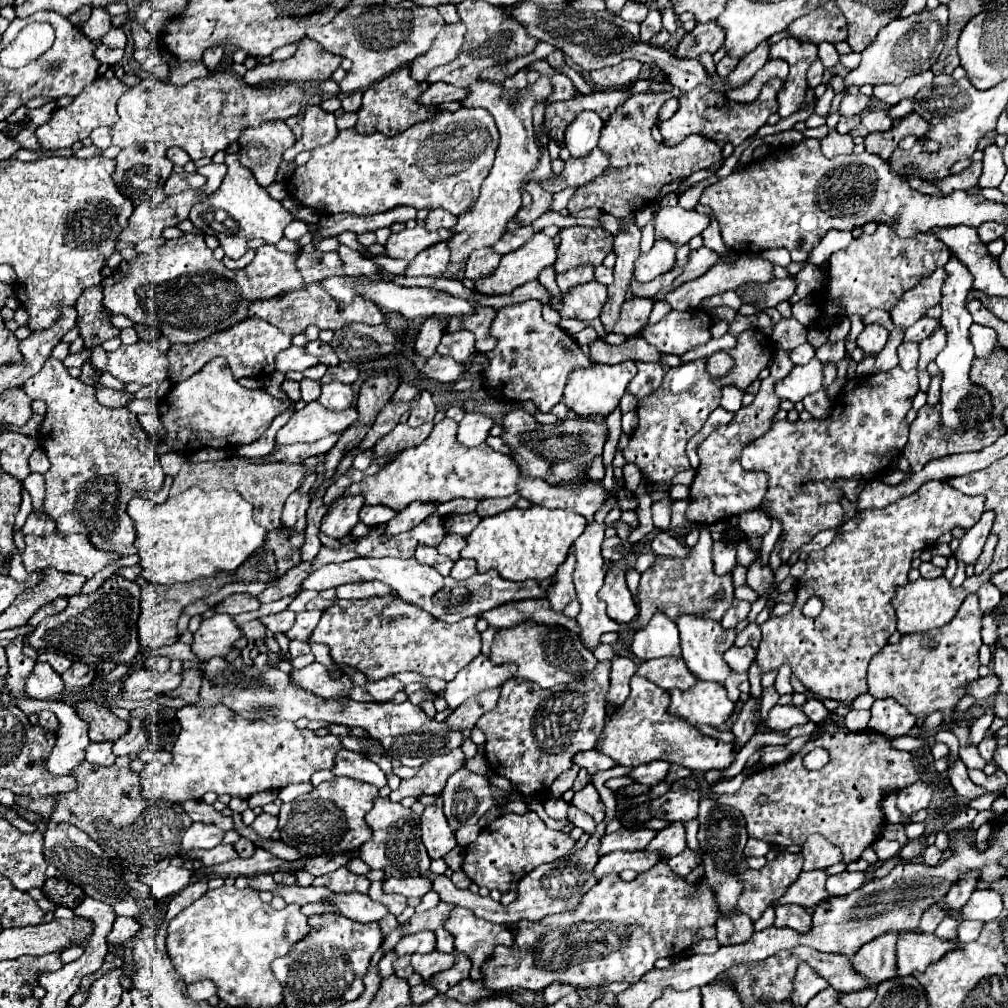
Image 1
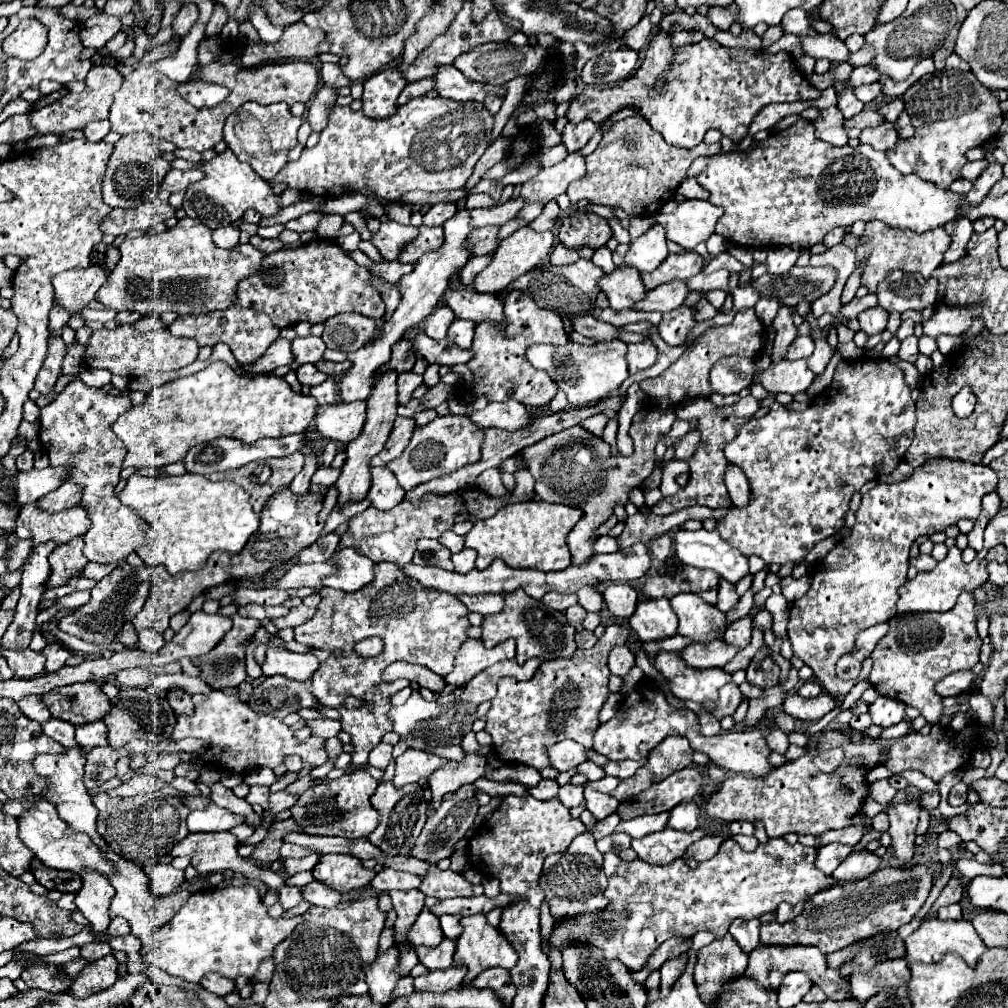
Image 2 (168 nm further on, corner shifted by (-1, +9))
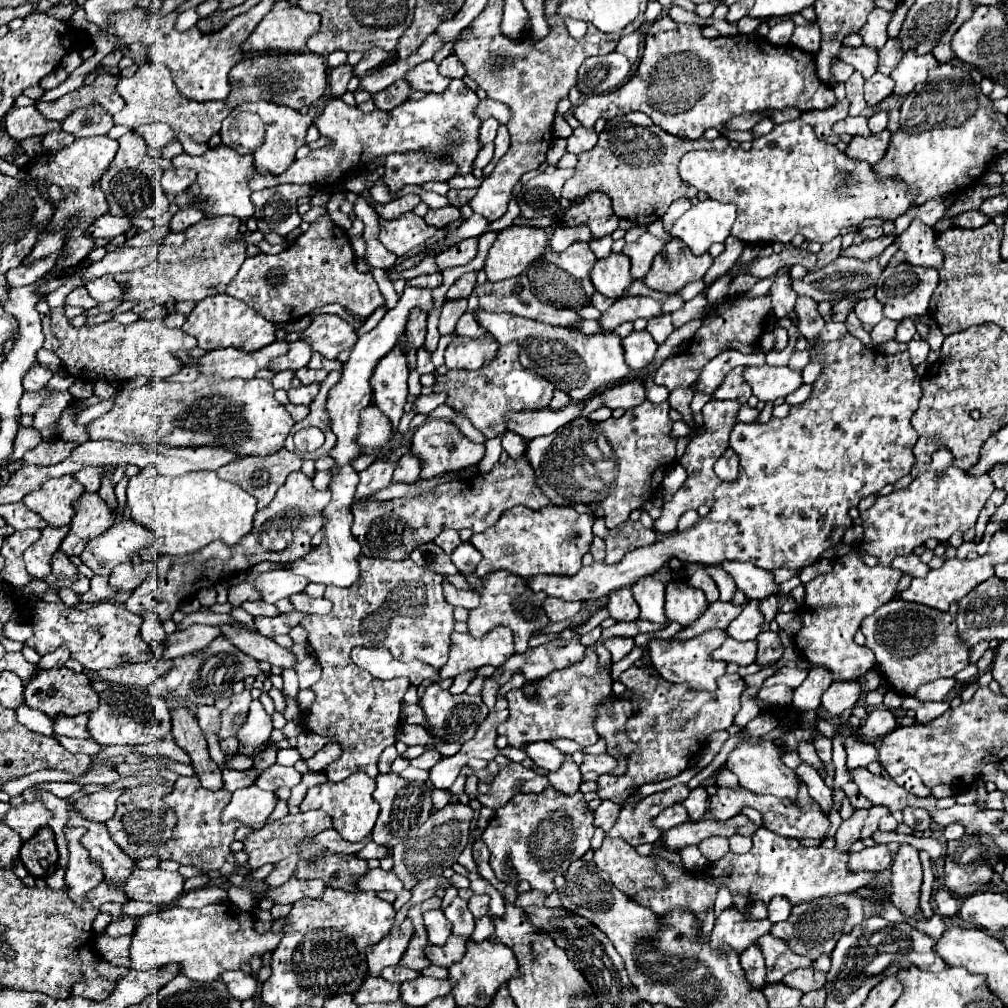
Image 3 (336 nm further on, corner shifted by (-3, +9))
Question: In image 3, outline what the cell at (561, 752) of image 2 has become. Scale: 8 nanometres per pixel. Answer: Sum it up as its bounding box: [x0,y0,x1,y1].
[526,741,566,771]

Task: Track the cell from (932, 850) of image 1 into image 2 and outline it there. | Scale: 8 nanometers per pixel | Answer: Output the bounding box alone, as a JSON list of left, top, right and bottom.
[938,831,962,849]

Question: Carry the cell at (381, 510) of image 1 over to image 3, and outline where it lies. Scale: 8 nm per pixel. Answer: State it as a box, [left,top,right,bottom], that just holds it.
[392,453,420,483]

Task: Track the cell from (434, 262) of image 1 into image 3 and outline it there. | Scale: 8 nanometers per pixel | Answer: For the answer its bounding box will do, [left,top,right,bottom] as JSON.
[378,213,438,257]

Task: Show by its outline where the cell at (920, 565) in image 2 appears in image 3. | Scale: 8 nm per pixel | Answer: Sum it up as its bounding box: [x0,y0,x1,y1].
[894,553,930,577]

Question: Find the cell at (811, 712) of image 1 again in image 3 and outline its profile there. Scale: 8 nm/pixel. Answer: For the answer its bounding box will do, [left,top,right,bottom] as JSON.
[792,667,834,713]

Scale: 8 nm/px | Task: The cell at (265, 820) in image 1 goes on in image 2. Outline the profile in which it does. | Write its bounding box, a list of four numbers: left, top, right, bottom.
[270,791,298,813]

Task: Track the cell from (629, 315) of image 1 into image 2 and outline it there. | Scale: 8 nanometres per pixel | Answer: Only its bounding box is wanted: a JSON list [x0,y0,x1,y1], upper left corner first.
[600,265,646,311]

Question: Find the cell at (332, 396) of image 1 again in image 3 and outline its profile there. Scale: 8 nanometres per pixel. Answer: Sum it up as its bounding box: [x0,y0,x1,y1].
[288,383,320,405]

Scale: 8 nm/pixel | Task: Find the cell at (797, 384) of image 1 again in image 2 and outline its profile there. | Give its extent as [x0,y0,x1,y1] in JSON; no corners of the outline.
[754,359,814,395]

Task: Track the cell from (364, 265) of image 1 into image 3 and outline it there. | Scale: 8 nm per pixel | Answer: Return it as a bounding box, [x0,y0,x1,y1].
[446,335,498,369]

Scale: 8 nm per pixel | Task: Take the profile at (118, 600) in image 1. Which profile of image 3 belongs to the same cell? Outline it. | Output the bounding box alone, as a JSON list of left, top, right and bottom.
[110,563,156,593]

